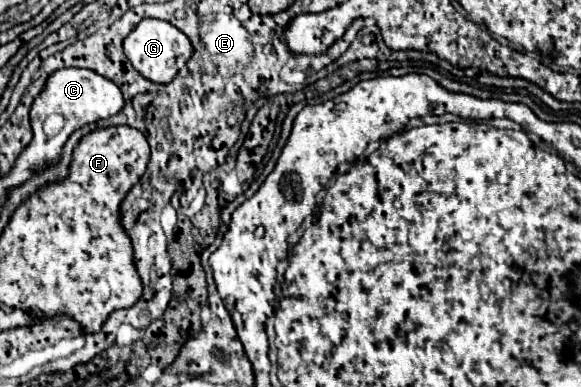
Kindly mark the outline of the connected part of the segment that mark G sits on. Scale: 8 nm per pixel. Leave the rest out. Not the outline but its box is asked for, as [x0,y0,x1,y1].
[124,19,194,83]

